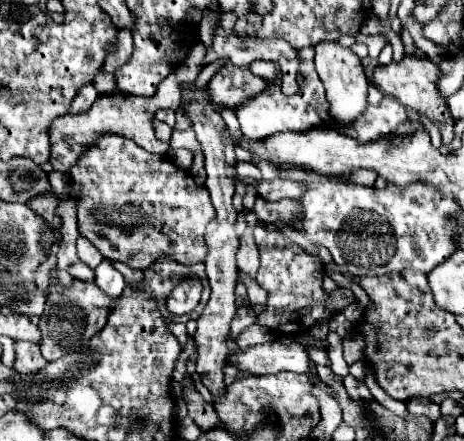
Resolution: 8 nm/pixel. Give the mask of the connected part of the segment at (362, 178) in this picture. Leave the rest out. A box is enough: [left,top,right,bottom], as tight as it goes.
[349,169,377,185]

